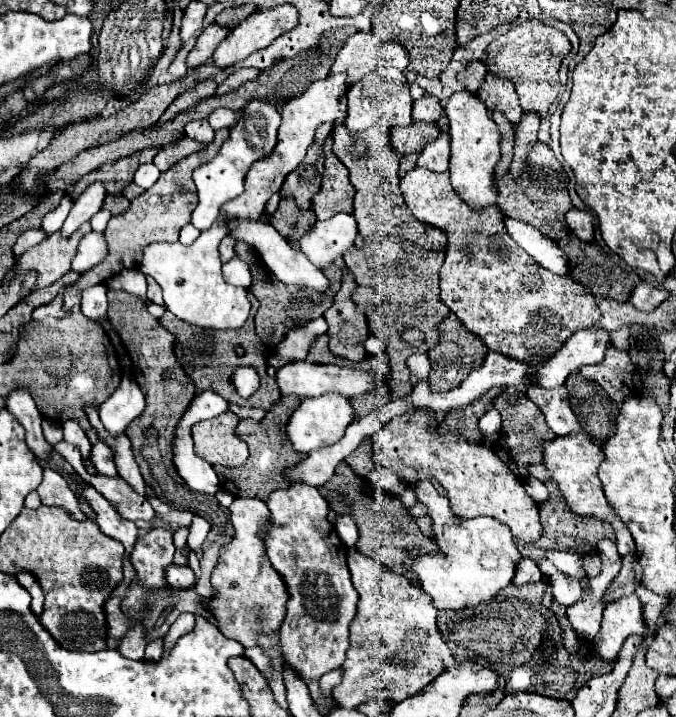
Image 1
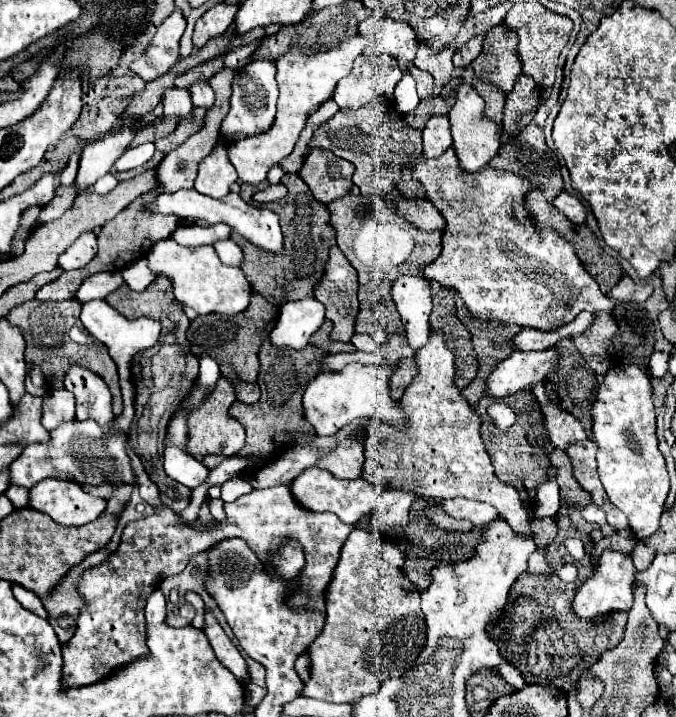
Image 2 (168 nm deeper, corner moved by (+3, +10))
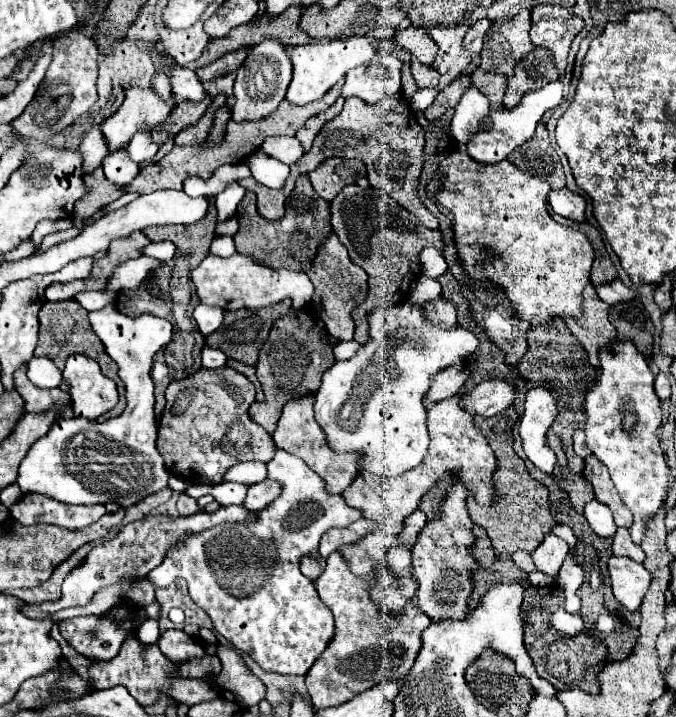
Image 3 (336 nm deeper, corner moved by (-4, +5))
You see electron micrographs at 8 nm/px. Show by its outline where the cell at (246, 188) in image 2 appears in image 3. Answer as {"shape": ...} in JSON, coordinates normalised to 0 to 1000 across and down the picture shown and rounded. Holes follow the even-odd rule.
{"shape":[[[451,241],[439,250],[433,269],[425,275],[422,300],[416,305],[395,308],[386,303],[374,266],[365,266],[365,272],[357,278],[351,289],[351,305],[354,322],[345,333],[354,353],[371,356],[395,372],[422,372],[430,378],[448,378],[451,372],[460,372],[472,339],[490,325],[487,283],[460,264],[460,252]]]}

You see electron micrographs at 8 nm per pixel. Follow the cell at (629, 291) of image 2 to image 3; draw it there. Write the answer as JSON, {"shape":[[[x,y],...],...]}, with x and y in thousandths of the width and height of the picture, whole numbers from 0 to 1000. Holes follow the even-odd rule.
{"shape":[[[907,389],[904,395],[895,395],[895,397],[883,400],[883,411],[898,425],[913,425],[913,423],[922,423],[922,420],[942,417],[942,406],[933,406],[916,389]]]}

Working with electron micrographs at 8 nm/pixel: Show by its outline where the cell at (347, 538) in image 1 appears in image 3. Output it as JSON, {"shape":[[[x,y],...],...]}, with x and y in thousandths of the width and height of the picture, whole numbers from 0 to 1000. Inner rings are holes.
{"shape":[[[410,626],[404,643],[395,646],[395,665],[416,674],[410,699],[401,699],[392,710],[371,718],[371,729],[321,732],[303,743],[274,743],[247,771],[244,782],[220,799],[220,808],[229,819],[247,819],[265,805],[274,808],[283,835],[312,861],[318,880],[345,902],[371,914],[392,936],[451,941],[493,891],[496,869],[490,849],[472,835],[466,813],[442,796],[442,780],[472,763],[472,752],[484,738],[513,735],[534,724],[534,715],[516,707],[504,690],[487,690],[475,665],[463,660],[445,637],[433,637],[419,626]]]}

